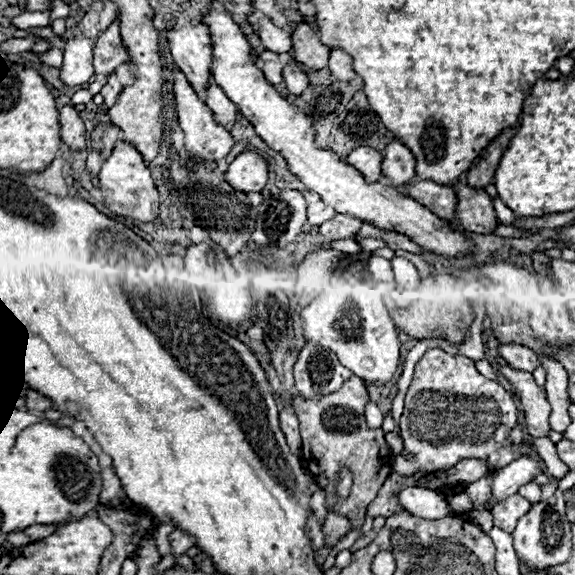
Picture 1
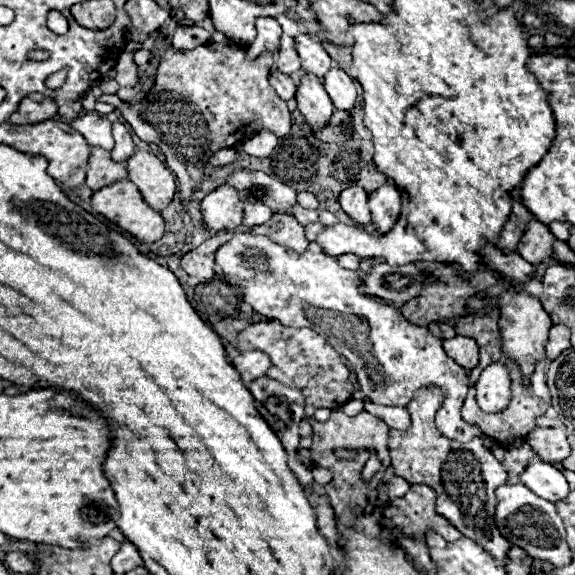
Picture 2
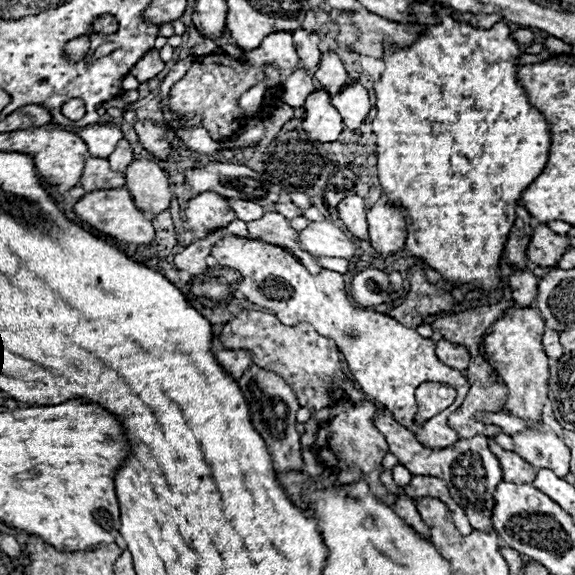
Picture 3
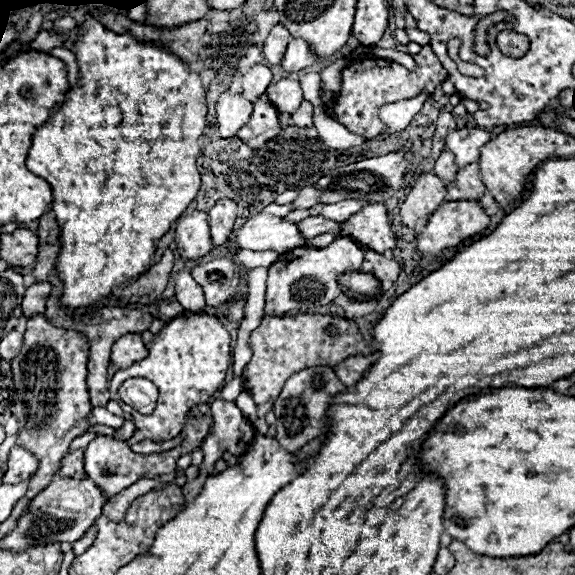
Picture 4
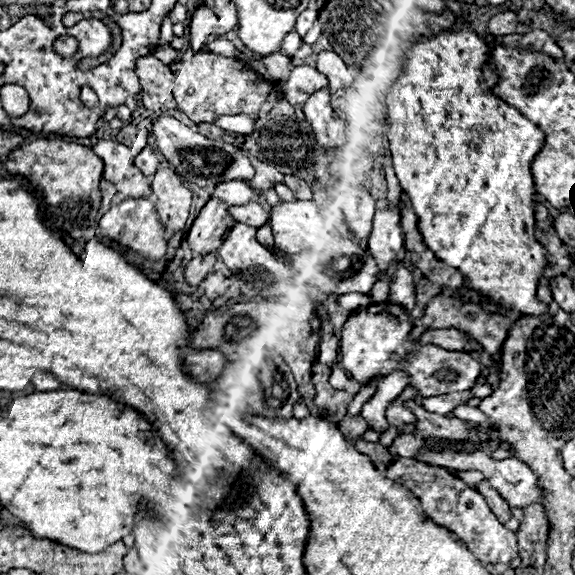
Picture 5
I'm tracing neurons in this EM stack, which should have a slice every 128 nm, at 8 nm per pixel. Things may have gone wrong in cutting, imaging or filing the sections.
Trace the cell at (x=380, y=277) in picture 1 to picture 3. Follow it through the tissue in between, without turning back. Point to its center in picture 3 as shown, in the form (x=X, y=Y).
(x=388, y=362)

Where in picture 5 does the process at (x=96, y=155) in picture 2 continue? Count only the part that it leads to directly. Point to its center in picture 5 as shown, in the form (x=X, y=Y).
(x=129, y=180)

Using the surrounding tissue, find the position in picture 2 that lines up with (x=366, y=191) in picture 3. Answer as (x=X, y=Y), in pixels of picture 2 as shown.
(x=363, y=186)

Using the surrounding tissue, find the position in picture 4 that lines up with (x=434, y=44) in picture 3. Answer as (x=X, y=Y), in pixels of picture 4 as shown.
(x=148, y=38)

